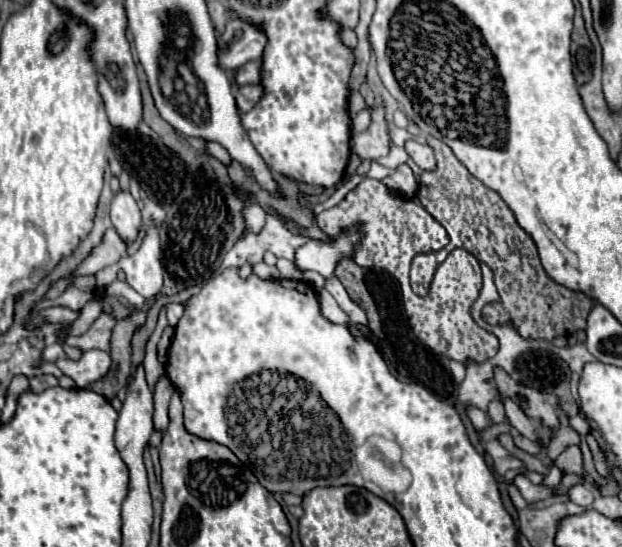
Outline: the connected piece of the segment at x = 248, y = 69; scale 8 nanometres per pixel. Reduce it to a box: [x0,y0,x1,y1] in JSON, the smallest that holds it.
[236,62,260,86]

